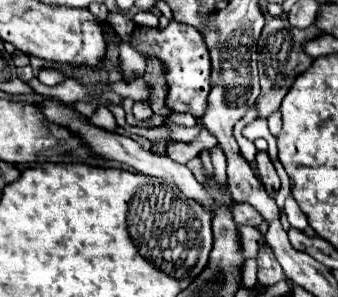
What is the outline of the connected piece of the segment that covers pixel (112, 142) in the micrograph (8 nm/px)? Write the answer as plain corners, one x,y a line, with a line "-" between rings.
48,100
48,102
42,102
42,112
46,118
50,118
50,122
56,122
56,124
62,124
70,130
74,130
74,134
78,134
86,146
90,146
96,154
108,158
108,160
116,160
116,162
122,162
122,164
128,164
132,168
136,168
140,174
146,174
146,176
156,176
156,178
162,178
162,180
168,180
172,184
178,184
178,188
182,188
182,192
186,196
194,196
194,200
198,200
200,204
206,204
206,208
210,208
210,212
214,212
214,202
212,198
208,196
206,188
192,176
192,172
184,166
184,164
178,164
174,160
170,160
168,156
158,156
146,148
142,148
138,142
134,142
132,138
126,138
126,136
118,136
114,132
108,132
108,130
102,130
94,124
90,124
82,114
78,114
76,110
70,110
66,106
62,106
58,100

